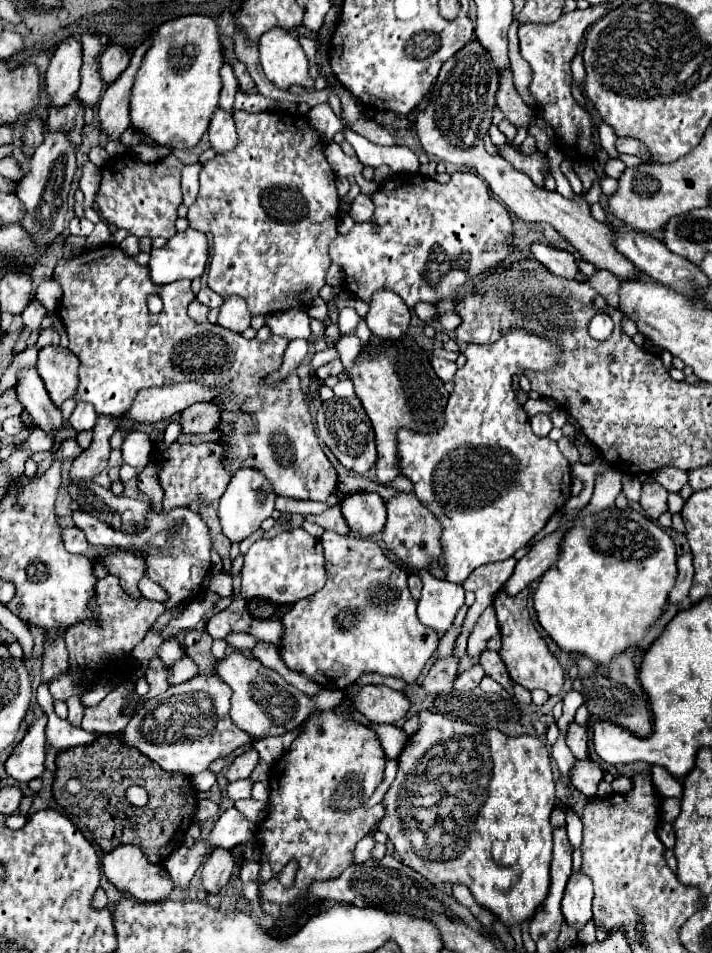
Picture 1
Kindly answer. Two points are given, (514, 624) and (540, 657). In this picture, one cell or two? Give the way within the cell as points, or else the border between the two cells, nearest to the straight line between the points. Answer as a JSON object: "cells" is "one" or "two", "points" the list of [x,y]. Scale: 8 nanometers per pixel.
{"cells":"one","points":[[520,647]]}

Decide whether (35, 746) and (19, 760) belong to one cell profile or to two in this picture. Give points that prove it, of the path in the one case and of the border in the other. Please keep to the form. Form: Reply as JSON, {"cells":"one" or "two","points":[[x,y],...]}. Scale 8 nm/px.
{"cells":"one","points":[[24,760]]}

